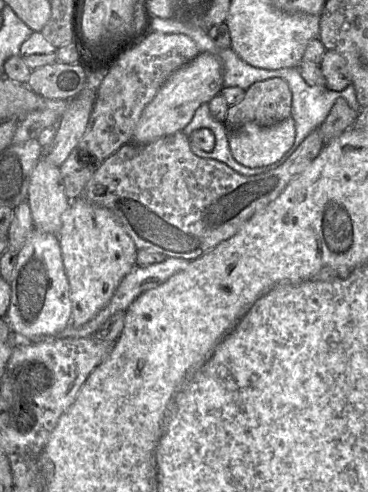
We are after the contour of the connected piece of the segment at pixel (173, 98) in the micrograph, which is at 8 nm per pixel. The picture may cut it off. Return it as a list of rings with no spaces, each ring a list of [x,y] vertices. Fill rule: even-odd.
[[[199,53],[192,61],[174,71],[159,89],[153,100],[143,109],[131,142],[148,144],[181,132],[192,120],[201,104],[209,103],[223,89],[223,69],[213,54]]]

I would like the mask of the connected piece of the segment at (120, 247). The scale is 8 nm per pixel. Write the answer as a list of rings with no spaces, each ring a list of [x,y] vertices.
[[[83,197],[71,200],[68,208],[61,216],[62,226],[59,231],[59,243],[65,273],[70,286],[72,305],[71,325],[81,326],[91,320],[111,299],[120,281],[136,265],[136,246],[116,220],[112,212],[86,201]]]

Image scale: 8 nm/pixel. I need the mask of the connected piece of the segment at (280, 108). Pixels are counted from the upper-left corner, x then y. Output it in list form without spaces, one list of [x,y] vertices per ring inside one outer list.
[[[270,78],[252,84],[245,97],[228,108],[224,124],[228,130],[247,122],[272,126],[289,117],[292,110],[292,92],[282,78]]]

